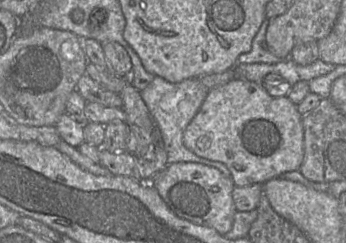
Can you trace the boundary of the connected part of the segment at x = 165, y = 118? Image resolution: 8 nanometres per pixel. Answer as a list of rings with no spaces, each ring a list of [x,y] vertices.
[[[155,76],[152,82],[140,91],[140,94],[162,134],[168,164],[178,162],[199,163],[214,167],[223,175],[230,177],[230,172],[223,163],[199,157],[187,149],[183,143],[184,130],[199,111],[208,91],[201,78],[190,78],[178,83],[170,83],[159,76]]]

